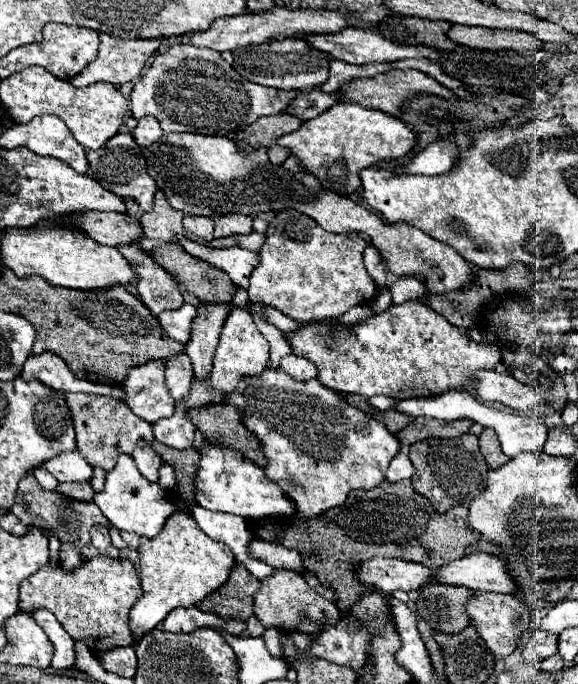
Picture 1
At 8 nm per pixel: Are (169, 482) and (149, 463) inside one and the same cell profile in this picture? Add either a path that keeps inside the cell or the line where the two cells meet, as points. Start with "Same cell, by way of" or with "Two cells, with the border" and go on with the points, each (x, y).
Two cells, with the border (157, 483), (159, 478), (159, 467), (163, 461)

